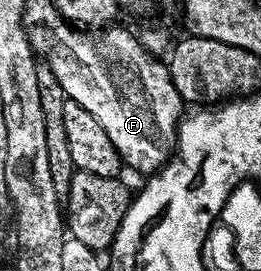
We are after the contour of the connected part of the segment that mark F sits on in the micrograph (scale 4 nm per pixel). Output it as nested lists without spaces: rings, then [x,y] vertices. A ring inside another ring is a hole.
[[[67,23],[63,28],[26,28],[26,34],[27,34],[27,38],[29,38],[30,42],[31,42],[31,46],[34,49],[35,53],[41,54],[42,56],[43,56],[43,54],[46,56],[51,56],[51,58],[50,57],[46,57],[46,58],[49,58],[48,63],[50,65],[50,68],[53,69],[54,73],[56,74],[58,81],[60,82],[60,86],[63,88],[64,91],[66,91],[67,97],[69,97],[69,99],[71,99],[71,100],[74,100],[80,106],[84,106],[84,110],[88,110],[92,114],[92,118],[96,118],[96,122],[100,122],[100,126],[104,126],[104,130],[108,130],[108,138],[112,138],[112,146],[116,146],[116,150],[118,151],[118,153],[121,154],[123,165],[125,165],[125,167],[127,169],[135,168],[135,170],[138,172],[146,172],[145,174],[153,174],[153,173],[157,172],[158,169],[161,168],[162,165],[165,164],[167,160],[170,159],[172,153],[175,151],[175,148],[176,148],[176,145],[178,142],[178,126],[184,115],[184,104],[181,99],[174,98],[174,97],[178,96],[178,91],[176,90],[176,86],[172,86],[172,82],[170,81],[169,67],[167,67],[167,65],[165,63],[163,63],[163,61],[161,64],[161,62],[158,61],[161,59],[159,59],[159,57],[157,55],[147,52],[145,46],[142,44],[141,39],[139,39],[139,37],[137,35],[135,35],[135,33],[133,36],[133,34],[130,33],[128,29],[116,28],[116,27],[117,26],[103,27],[101,29],[101,31],[99,31],[97,33],[97,34],[99,34],[99,36],[96,38],[94,38],[94,37],[91,38],[89,35],[83,34],[81,31],[79,31],[79,29],[77,27],[71,26],[69,23]],[[68,46],[70,46],[70,48],[72,48],[72,50],[74,50],[74,52],[78,52],[78,58],[80,58],[80,60],[70,60],[70,56],[68,56]],[[162,96],[171,96],[172,98],[174,98],[174,101],[171,102],[170,109],[168,109],[167,112],[165,112],[165,110],[162,109]]]

